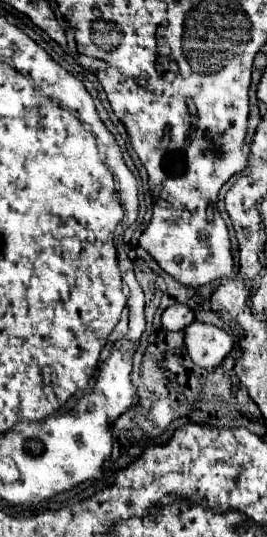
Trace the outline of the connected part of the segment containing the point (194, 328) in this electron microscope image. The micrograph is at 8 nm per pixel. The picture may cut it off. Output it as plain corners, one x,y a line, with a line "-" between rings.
200,321
190,323
184,329
184,335
186,335
188,355
198,367
204,367
208,371
222,365
222,361
230,355
234,347
232,337
224,329

